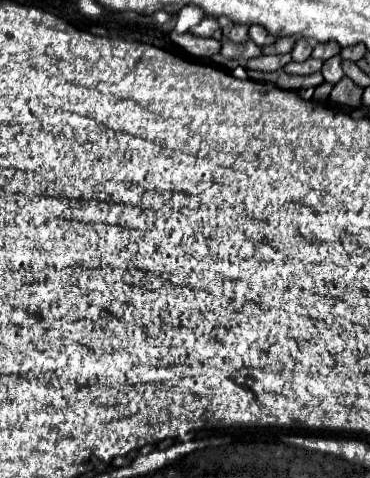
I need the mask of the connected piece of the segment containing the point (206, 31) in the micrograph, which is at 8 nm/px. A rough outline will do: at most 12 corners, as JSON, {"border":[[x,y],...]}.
{"border":[[204,17],[190,33],[200,37],[222,37],[218,19]]}

